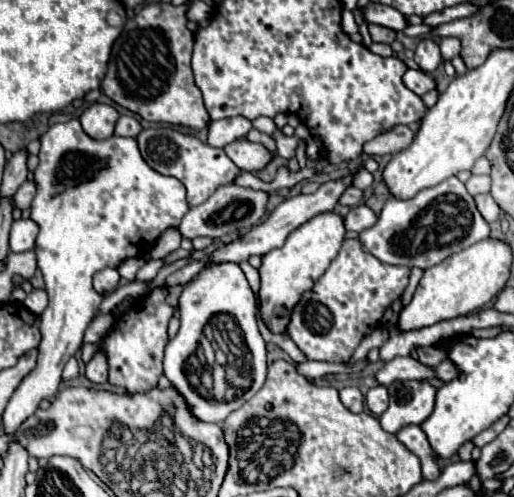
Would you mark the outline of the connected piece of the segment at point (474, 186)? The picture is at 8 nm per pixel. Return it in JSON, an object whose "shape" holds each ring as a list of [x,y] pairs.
{"shape":[[[473,175],[467,183],[465,183],[469,195],[479,195],[479,193],[489,193],[491,187],[491,179],[489,175]]]}

